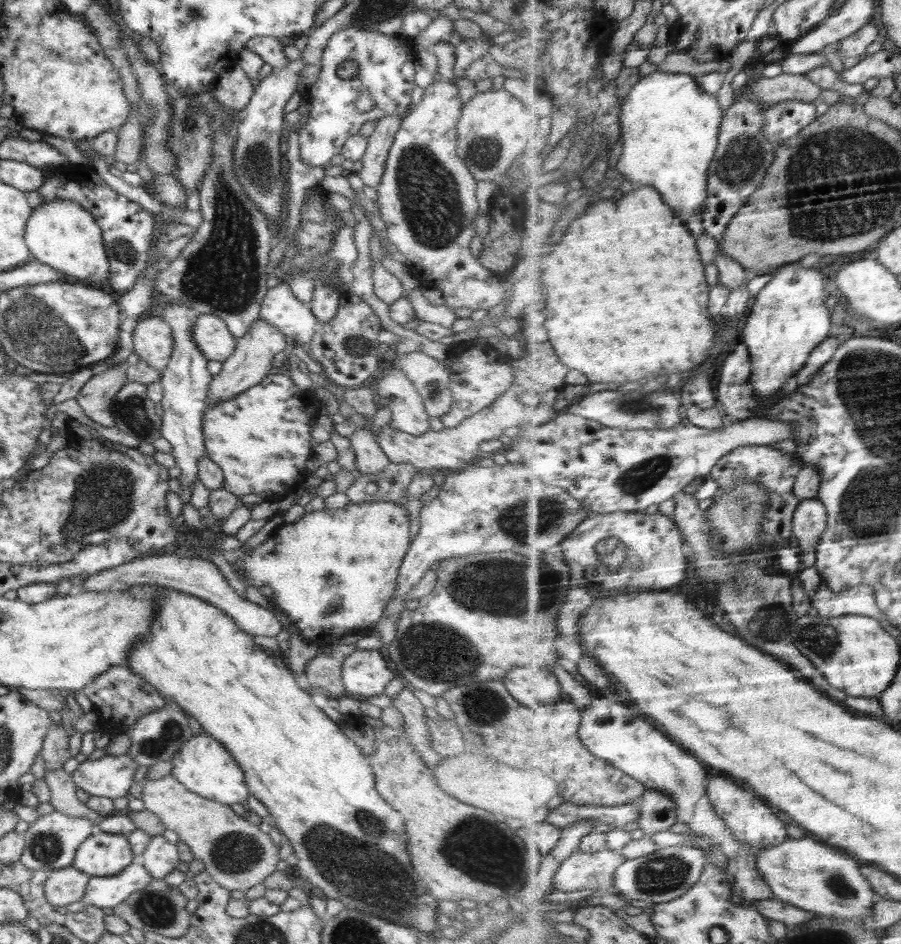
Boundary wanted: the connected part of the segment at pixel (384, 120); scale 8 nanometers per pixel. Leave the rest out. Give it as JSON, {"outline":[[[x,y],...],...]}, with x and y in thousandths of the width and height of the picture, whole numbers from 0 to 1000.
{"outline":[[[431,122],[421,125],[416,129],[414,141],[407,146],[407,158],[401,167],[402,179],[397,186],[403,194],[411,199],[417,199],[424,189],[427,172],[437,143],[444,136],[445,124],[442,122]]]}

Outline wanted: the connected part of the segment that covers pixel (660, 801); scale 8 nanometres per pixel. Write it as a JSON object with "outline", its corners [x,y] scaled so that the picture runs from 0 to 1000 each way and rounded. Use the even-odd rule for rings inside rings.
{"outline":[[[718,836],[713,854],[709,873],[716,886],[744,879],[744,875],[748,875],[754,869],[751,847],[736,837]]]}

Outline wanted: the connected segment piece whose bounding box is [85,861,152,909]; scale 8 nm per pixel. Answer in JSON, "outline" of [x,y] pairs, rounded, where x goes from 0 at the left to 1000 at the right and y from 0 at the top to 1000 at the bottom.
{"outline":[[[150,912],[129,927],[104,928],[95,941],[95,956],[111,963],[127,963],[149,945],[162,941],[166,930],[166,925]]]}

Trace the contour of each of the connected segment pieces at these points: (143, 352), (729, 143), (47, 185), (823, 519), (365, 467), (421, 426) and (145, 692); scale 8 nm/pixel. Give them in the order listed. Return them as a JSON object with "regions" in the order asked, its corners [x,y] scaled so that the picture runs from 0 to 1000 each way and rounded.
{"regions":[[[[176,335],[158,338],[148,350],[148,368],[154,381],[173,392],[181,393],[192,372],[192,352]]],[[[819,107],[807,117],[801,130],[798,157],[788,177],[788,210],[781,220],[782,246],[795,251],[798,256],[805,253],[805,246],[819,225],[832,216],[834,210],[849,195],[855,177],[862,169],[866,151],[852,148],[848,133],[852,130],[852,113],[837,107]]],[[[51,182],[47,197],[42,204],[47,214],[60,214],[62,211],[81,212],[91,222],[104,230],[111,238],[117,264],[121,270],[121,305],[123,307],[144,307],[156,288],[162,284],[166,275],[166,261],[169,261],[169,250],[171,250],[171,228],[169,225],[160,222],[155,217],[141,211],[138,207],[131,206],[119,195],[89,195],[78,189],[78,184],[69,182]]],[[[907,526],[890,531],[880,551],[880,563],[891,584],[908,582],[920,558],[920,542]]],[[[396,452],[387,466],[394,480],[393,492],[396,502],[414,506],[434,492],[431,483],[420,472],[415,461],[406,453]]],[[[434,383],[416,408],[423,425],[435,435],[435,452],[458,462],[478,456],[466,416],[440,387]]],[[[140,704],[123,706],[121,710],[104,718],[90,733],[101,742],[103,752],[111,755],[110,771],[122,775],[123,781],[130,780],[133,775],[141,775],[158,757],[184,748],[179,735],[162,724],[162,720],[153,718],[153,715]]]]}

